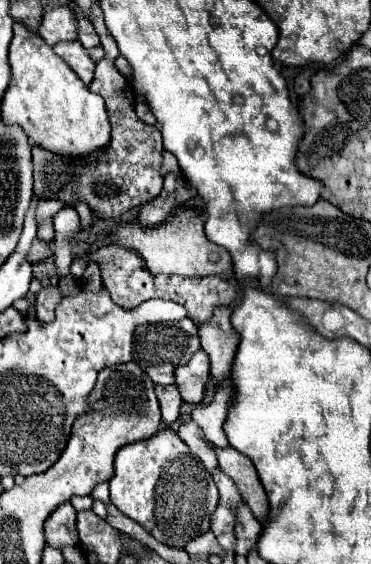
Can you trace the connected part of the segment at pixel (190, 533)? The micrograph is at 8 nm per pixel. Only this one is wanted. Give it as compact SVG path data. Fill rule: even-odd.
M169 428L117 452L115 474L109 480L109 490L111 502L125 516L141 524L153 538L171 548L185 548L189 540L207 532L211 526L211 514L219 502L211 474L205 468L201 470L201 464L191 456L187 444L183 444L183 440Z

